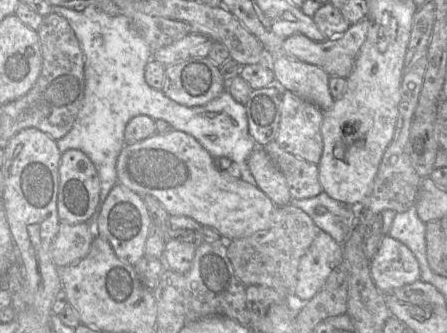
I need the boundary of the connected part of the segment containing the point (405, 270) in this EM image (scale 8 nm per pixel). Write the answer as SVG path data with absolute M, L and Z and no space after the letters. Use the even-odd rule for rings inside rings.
M383 235L369 269L377 289L384 296L420 280L419 263L412 251L389 235Z

